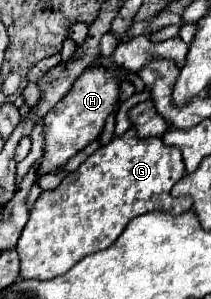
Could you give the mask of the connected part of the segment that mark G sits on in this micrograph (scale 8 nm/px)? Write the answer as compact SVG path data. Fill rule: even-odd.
M128 128L122 136L116 136L110 144L98 148L92 156L88 156L76 172L68 174L60 182L56 190L40 194L34 208L30 210L30 220L24 226L16 246L22 278L50 280L54 276L62 276L84 256L112 246L132 218L152 210L172 212L176 200L170 196L170 190L184 176L184 172L182 154L178 148L166 146L160 138L138 138L136 130Z

